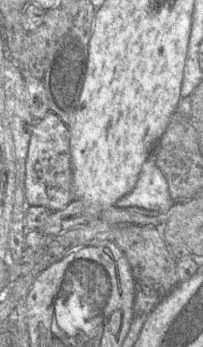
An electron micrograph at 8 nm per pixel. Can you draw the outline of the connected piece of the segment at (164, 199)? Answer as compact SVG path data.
M148 158L141 167L135 187L128 194L121 197L114 206L166 211L172 204L173 201L164 174L154 160Z

